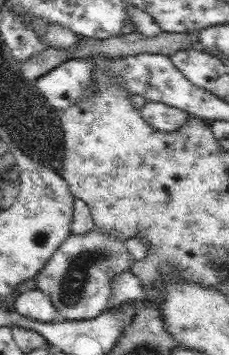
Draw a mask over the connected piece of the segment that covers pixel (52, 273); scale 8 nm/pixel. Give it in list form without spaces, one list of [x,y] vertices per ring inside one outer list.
[[[95,226],[85,234],[71,233],[34,277],[36,289],[51,297],[63,319],[83,320],[99,316],[111,304],[113,279],[117,273],[129,270],[135,262],[124,241],[99,231]]]

